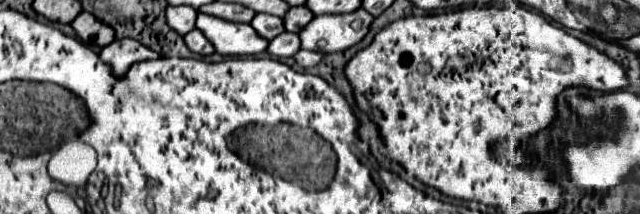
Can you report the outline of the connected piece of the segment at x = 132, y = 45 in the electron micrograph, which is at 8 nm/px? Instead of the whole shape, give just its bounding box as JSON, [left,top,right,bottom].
[100,38,160,76]

